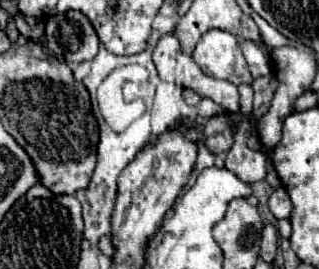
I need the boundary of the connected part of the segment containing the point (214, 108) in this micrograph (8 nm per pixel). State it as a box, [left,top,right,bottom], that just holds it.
[199,99,229,119]

